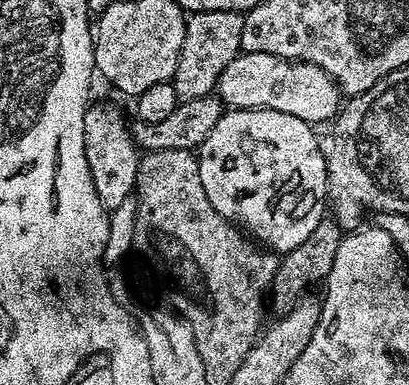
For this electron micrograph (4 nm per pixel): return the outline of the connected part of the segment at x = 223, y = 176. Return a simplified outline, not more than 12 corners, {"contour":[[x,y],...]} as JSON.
{"contour":[[239,108],[199,149],[211,206],[277,254],[327,216],[307,122]]}

